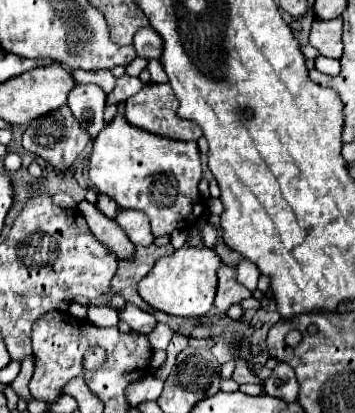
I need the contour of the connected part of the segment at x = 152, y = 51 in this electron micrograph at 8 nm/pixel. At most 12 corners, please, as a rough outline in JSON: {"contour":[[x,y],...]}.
{"contour":[[152,27],[136,33],[138,57],[160,59],[164,41]]}

